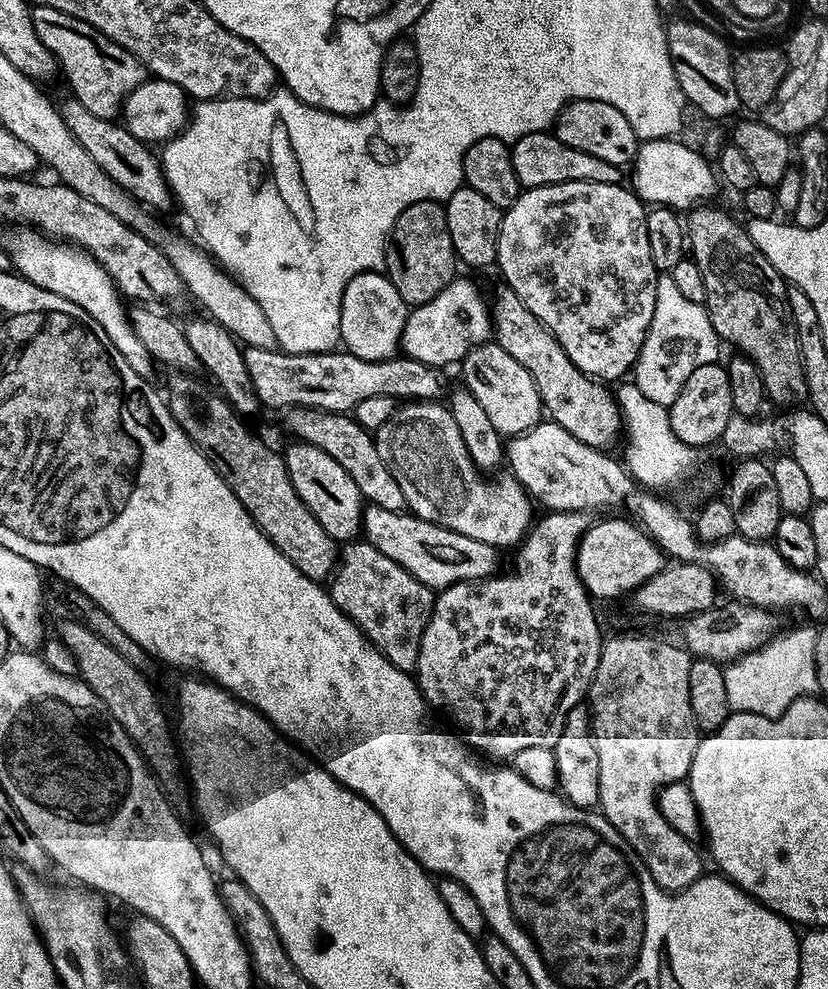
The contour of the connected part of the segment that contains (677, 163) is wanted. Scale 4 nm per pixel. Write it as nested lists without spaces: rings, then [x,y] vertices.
[[[680,138],[643,141],[630,165],[631,191],[635,192],[636,197],[645,205],[673,210],[691,210],[711,201],[708,199],[716,192],[718,176],[713,165],[709,161],[708,165],[703,160],[705,157],[697,152],[690,145],[683,144]]]

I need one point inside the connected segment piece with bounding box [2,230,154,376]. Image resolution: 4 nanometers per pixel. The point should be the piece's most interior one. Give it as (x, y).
(72, 274)

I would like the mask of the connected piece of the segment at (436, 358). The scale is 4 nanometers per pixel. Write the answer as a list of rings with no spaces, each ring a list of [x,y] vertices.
[[[455,278],[432,300],[413,307],[400,335],[401,353],[423,364],[441,366],[463,360],[464,355],[489,339],[492,317],[480,292],[468,280]]]

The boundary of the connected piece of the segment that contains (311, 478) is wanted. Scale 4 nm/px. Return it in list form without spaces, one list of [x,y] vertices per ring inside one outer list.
[[[292,442],[288,449],[283,449],[282,455],[298,498],[314,516],[318,526],[326,530],[331,540],[355,541],[362,532],[362,497],[354,478],[318,446]]]

